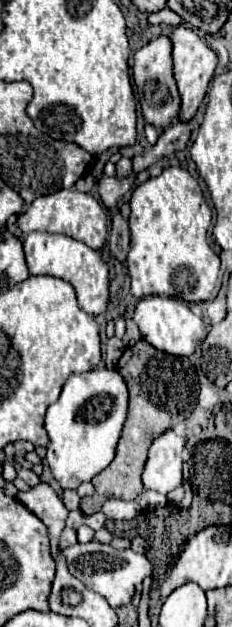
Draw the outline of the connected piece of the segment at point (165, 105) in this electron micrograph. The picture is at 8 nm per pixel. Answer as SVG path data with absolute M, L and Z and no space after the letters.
M159 36L135 52L135 62L131 67L137 94L141 96L139 104L141 104L145 122L163 130L171 126L181 114L181 98L179 98L177 84L173 78L173 68L169 66L169 54L171 54L169 36Z

